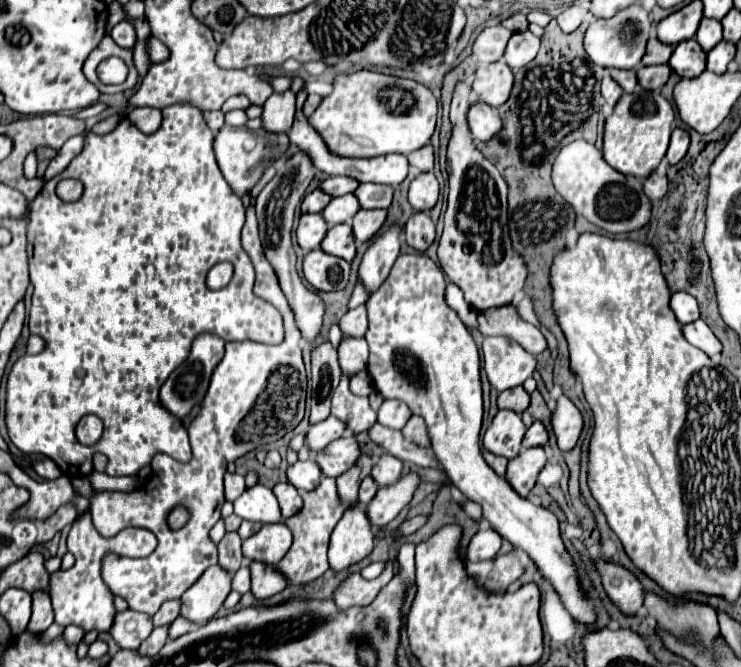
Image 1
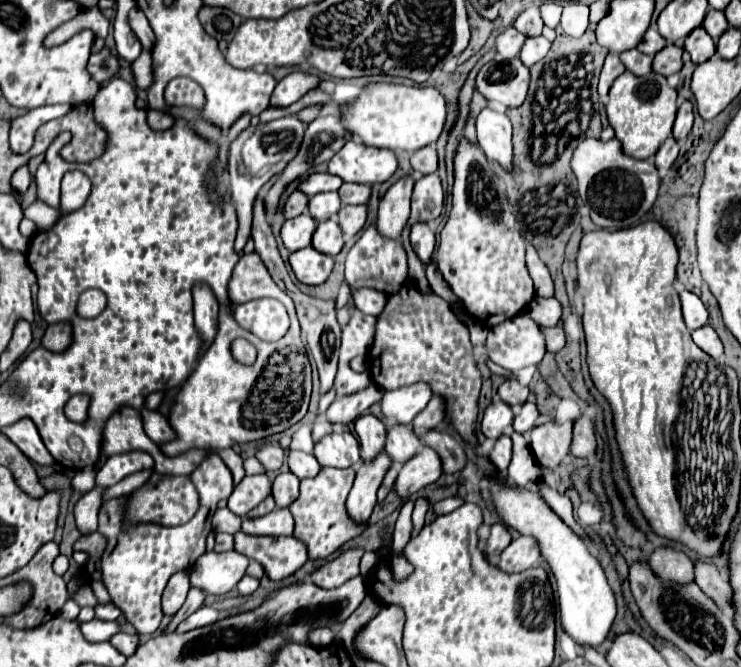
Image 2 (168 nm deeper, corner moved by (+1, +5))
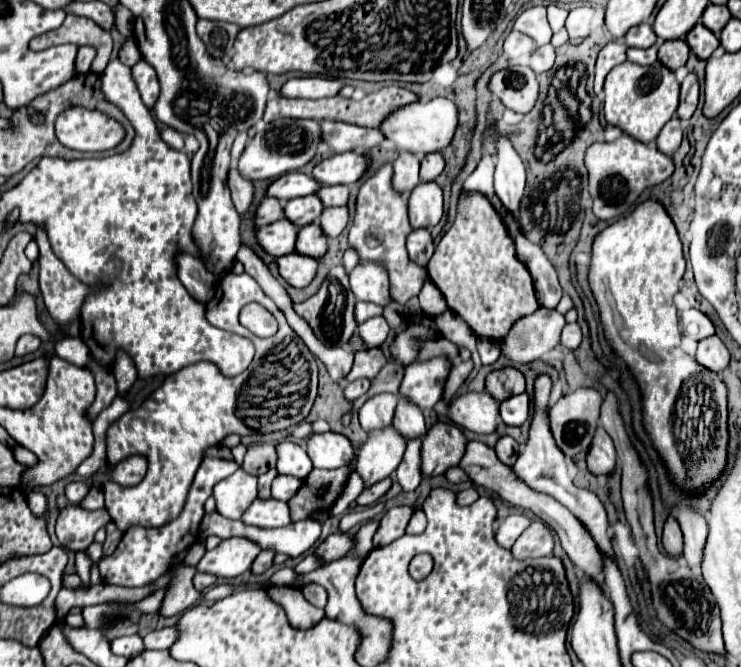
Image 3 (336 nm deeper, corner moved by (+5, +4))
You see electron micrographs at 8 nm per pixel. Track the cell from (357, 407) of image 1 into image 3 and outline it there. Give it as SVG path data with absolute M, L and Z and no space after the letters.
M384 165L382 169L378 169L376 175L372 175L360 187L360 195L356 201L356 217L350 227L348 247L358 253L358 261L380 261L388 269L390 296L405 305L408 299L420 293L420 287L426 277L426 269L412 263L406 253L404 243L412 227L408 223L406 199L392 191L390 177L392 177L392 165Z

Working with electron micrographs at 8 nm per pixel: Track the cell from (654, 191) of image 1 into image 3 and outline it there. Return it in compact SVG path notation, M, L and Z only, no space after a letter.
M672 117L660 131L656 139L656 147L660 147L664 155L672 157L672 153L680 147L680 141L682 141L682 121L678 117Z

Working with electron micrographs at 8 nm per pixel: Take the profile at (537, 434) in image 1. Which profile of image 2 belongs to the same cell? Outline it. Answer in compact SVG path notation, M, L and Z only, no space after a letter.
M526 400L526 402L522 404L520 414L516 414L516 416L514 416L512 426L514 426L514 430L516 430L516 432L526 434L528 430L532 430L532 426L534 426L536 418L538 418L538 408L536 408L536 402L534 402L534 400Z

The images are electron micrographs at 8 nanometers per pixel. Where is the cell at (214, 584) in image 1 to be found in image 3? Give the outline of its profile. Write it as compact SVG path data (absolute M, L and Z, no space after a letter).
M232 537L224 539L216 549L206 551L196 569L222 579L234 579L250 569L252 561L260 553L260 547L248 539Z

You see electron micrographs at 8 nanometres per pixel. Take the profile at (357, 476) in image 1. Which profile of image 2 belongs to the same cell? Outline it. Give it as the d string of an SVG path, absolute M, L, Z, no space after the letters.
M364 414L356 420L356 434L362 448L362 460L372 460L386 442L386 426L374 414Z

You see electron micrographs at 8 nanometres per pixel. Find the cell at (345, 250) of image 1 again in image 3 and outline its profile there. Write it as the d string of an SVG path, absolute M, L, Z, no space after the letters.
M318 223L306 225L304 229L298 231L298 241L296 241L296 251L304 253L308 257L320 259L328 251L328 237L324 237L324 231L320 229Z

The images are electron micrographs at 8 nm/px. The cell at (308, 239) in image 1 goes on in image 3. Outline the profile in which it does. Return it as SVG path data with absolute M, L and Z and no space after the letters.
M286 217L258 229L260 245L264 247L264 251L268 251L274 257L292 253L296 249L296 237L298 237L298 229L292 227L292 223Z

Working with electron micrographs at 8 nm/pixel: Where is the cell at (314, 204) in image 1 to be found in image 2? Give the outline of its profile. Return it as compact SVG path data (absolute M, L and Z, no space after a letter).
M298 190L292 192L284 202L284 218L300 216L302 212L306 212L306 206L308 206L308 196L300 194Z

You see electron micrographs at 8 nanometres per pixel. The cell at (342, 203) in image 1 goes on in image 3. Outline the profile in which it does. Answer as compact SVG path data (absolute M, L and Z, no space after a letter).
M306 195L284 203L284 217L288 217L298 229L302 229L304 225L316 223L322 211L324 211L324 205L318 195Z

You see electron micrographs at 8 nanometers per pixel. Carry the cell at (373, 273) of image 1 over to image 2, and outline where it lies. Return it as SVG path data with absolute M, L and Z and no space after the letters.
M404 176L394 182L382 196L378 208L378 228L382 236L400 238L410 216L410 196L414 182L414 176Z

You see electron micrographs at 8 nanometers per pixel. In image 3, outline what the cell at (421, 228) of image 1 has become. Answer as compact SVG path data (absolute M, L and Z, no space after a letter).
M414 229L408 239L406 239L406 247L408 247L408 255L410 259L420 265L426 267L432 253L434 253L434 243L432 243L432 235L428 229Z

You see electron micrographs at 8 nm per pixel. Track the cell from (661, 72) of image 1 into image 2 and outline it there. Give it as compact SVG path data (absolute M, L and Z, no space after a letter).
M668 44L664 46L656 56L654 56L654 72L660 72L662 76L670 76L674 72L678 72L682 68L682 52L684 48L682 46L676 46L676 44Z

